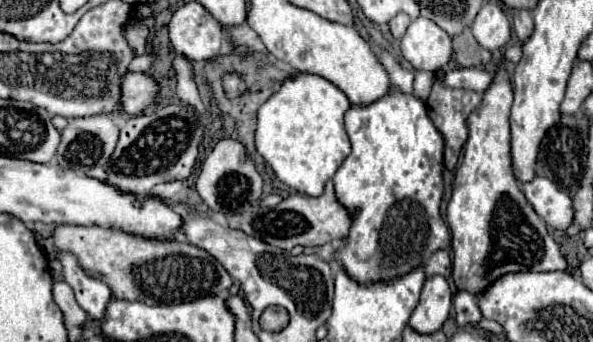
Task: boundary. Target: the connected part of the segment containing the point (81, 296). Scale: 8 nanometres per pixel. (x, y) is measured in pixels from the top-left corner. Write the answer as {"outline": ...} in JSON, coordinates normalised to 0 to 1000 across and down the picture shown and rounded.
{"outline":[[[103,737],[96,743],[96,754],[106,772],[106,807],[113,819],[113,830],[123,842],[130,889],[157,930],[157,936],[170,936],[177,924],[180,889],[187,877],[187,848],[184,836],[177,836],[177,825],[164,819],[164,813],[150,813],[137,778],[130,772],[126,749],[116,737]]]}

